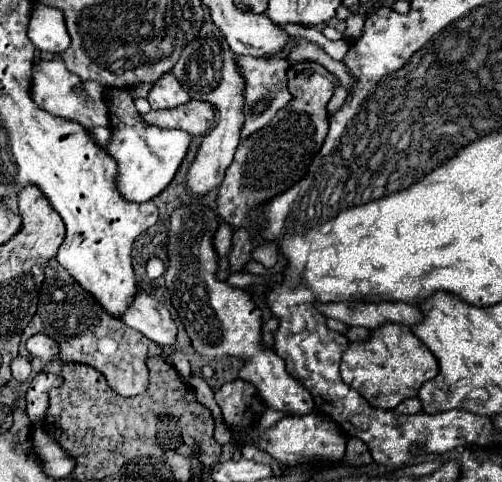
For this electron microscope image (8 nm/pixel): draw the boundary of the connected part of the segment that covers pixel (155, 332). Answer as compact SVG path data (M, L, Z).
M139 293L135 297L131 309L125 311L121 321L143 333L159 347L171 347L177 339L177 327L169 311L163 307L161 301L145 293Z

